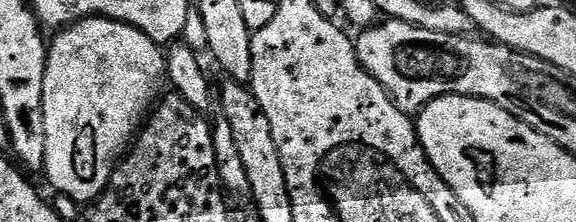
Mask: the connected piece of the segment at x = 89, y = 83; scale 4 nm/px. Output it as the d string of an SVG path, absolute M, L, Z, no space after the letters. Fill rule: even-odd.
M89 16L66 25L54 35L55 40L53 36L47 49L45 66L43 167L56 193L68 195L79 206L87 206L107 188L115 165L130 149L149 109L156 103L155 91L165 80L165 56L160 45L153 43L139 28L105 16Z

